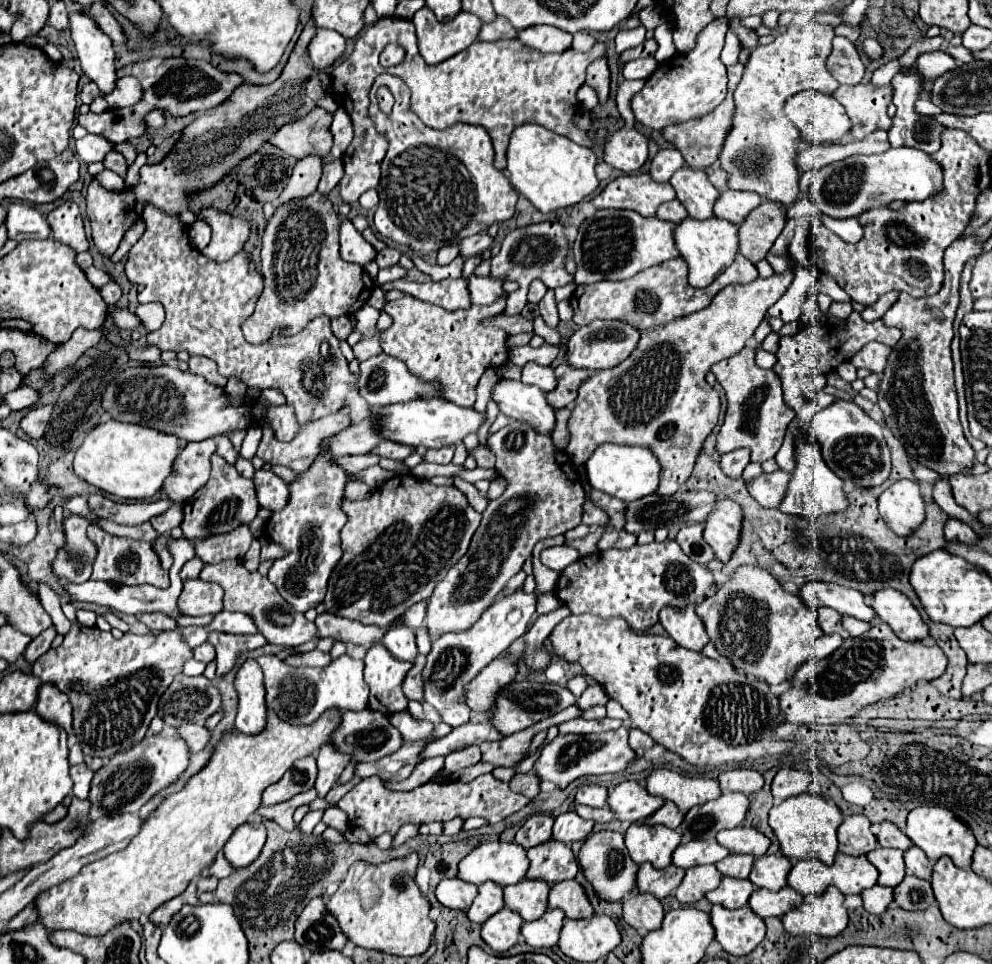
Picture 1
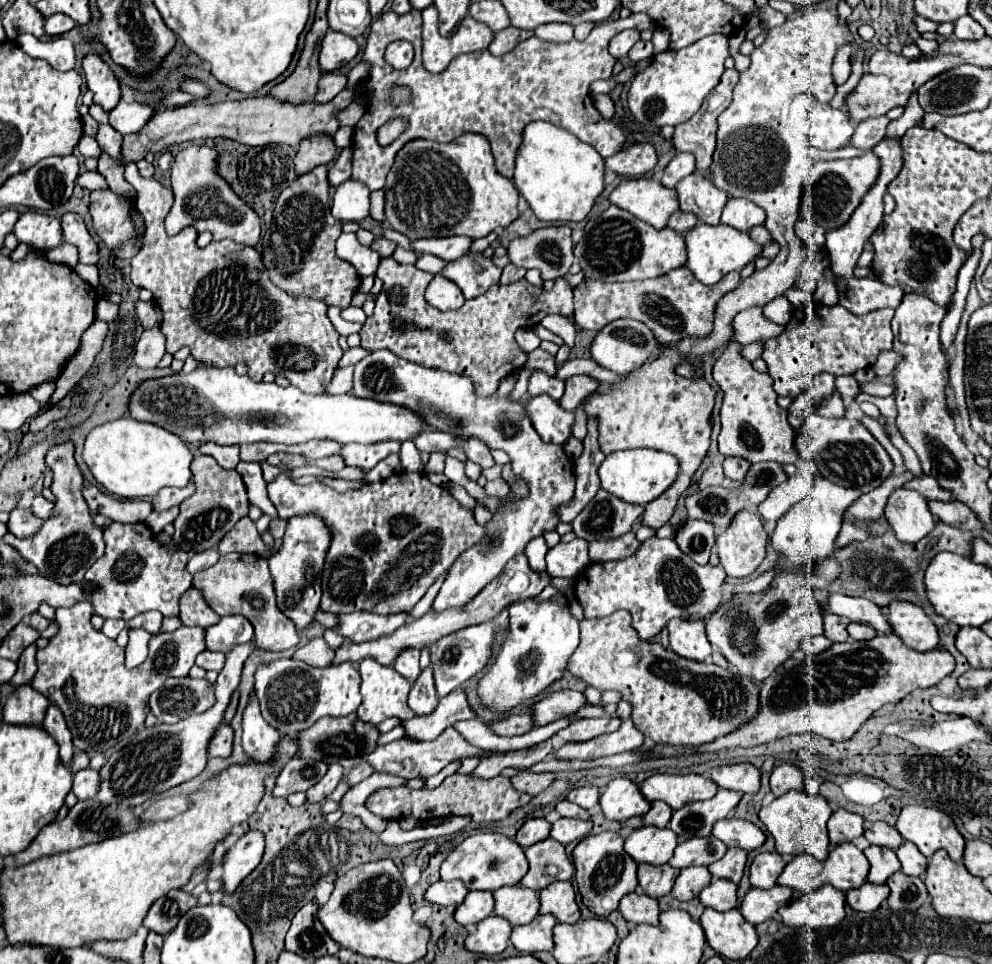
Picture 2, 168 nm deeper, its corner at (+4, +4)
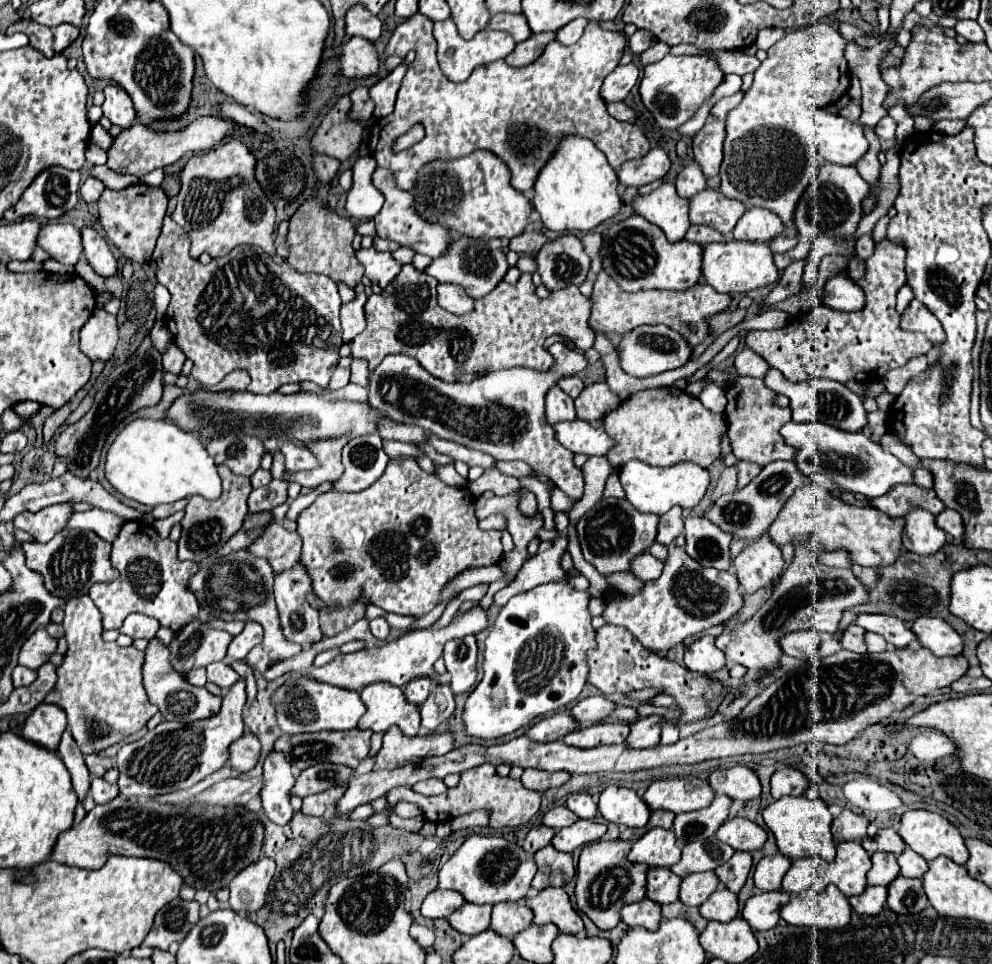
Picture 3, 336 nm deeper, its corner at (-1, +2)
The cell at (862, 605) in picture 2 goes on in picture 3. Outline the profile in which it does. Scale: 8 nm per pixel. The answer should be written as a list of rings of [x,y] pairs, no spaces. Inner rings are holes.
[[[857,614],[855,624],[861,626],[863,630],[881,634],[895,648],[905,648],[909,642],[915,640],[915,634],[911,632],[911,628],[903,620],[899,620],[895,616],[887,616],[887,614]]]

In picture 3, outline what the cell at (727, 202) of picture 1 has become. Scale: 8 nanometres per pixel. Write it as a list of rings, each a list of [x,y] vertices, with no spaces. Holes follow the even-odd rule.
[[[749,208],[733,230],[735,240],[769,242],[771,238],[783,234],[783,222],[777,214],[765,208]]]

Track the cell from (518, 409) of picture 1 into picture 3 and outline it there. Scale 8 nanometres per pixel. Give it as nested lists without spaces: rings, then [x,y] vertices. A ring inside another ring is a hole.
[[[571,420],[571,422],[559,422],[553,424],[555,440],[569,448],[571,452],[587,454],[587,456],[605,456],[607,450],[613,446],[613,440],[607,436],[607,432],[599,424],[591,424],[585,420]]]

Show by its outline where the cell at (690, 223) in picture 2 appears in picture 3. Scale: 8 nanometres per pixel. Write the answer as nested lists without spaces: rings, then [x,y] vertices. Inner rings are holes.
[[[693,224],[689,230],[687,230],[687,234],[685,234],[685,240],[689,240],[689,242],[697,242],[697,244],[709,244],[709,242],[725,242],[727,240],[727,236],[723,236],[723,234],[719,234],[717,230],[713,230],[713,228],[707,228],[707,226],[699,226],[699,224]]]

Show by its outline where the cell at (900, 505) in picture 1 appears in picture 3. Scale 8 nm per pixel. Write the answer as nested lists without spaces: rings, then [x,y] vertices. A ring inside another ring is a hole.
[[[911,508],[905,514],[903,546],[915,554],[935,554],[945,544],[945,532],[935,524],[935,516],[925,508]]]

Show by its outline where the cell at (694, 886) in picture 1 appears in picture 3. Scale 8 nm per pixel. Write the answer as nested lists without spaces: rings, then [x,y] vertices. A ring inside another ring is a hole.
[[[697,872],[683,878],[679,900],[685,906],[701,906],[717,888],[719,888],[719,878],[715,872],[701,872],[701,874]]]

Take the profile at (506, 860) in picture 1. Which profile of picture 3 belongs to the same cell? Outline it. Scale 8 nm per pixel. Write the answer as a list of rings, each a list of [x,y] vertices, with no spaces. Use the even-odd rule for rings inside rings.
[[[469,836],[461,848],[439,870],[439,888],[457,890],[467,902],[497,904],[503,900],[521,900],[531,888],[531,880],[537,872],[533,854],[501,836]]]

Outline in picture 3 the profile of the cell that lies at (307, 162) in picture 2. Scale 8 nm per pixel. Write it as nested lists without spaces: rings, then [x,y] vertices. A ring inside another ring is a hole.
[[[341,96],[331,108],[329,112],[325,114],[325,118],[321,120],[321,126],[315,130],[313,138],[311,138],[311,150],[313,154],[315,152],[323,152],[325,156],[335,156],[337,160],[347,160],[361,144],[361,132],[363,132],[363,126],[359,122],[353,122],[347,118],[347,110],[351,108],[351,102],[349,102],[349,96]]]

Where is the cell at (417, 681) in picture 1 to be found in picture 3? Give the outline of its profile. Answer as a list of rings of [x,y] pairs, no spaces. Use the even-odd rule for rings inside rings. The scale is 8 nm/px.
[[[447,682],[433,684],[431,696],[421,704],[421,728],[425,732],[433,732],[439,724],[447,722],[453,714],[455,702]]]

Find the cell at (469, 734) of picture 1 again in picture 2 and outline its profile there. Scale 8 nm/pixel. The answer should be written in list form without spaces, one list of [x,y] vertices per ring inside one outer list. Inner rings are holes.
[[[514,714],[508,716],[496,724],[490,724],[494,734],[498,736],[516,736],[516,734],[526,734],[532,730],[532,714]]]

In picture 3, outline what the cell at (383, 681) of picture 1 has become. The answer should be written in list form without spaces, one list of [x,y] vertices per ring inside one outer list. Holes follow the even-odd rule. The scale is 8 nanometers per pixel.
[[[381,682],[367,684],[361,692],[361,700],[367,706],[367,712],[359,720],[359,728],[385,732],[389,726],[397,724],[409,736],[419,732],[419,708],[405,700],[401,688],[393,688],[393,684]]]

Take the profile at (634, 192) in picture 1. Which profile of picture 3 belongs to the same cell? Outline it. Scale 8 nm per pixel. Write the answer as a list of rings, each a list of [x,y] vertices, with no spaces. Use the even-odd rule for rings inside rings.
[[[673,182],[661,184],[647,196],[637,196],[633,200],[633,210],[651,224],[659,226],[669,242],[683,240],[687,228],[691,226],[687,216],[689,200],[677,196]]]

